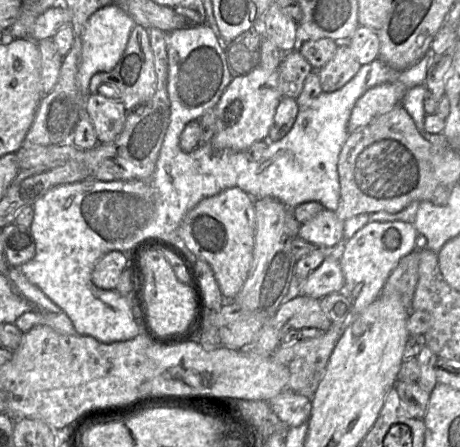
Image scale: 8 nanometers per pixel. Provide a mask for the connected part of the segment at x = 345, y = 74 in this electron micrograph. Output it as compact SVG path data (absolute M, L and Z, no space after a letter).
M338 42L333 58L317 71L322 91L334 92L342 88L356 75L361 66L348 44Z

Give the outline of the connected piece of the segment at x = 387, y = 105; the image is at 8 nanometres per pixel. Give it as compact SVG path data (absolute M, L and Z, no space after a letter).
M383 83L367 90L352 109L348 121L349 133L401 104L408 89L401 83Z

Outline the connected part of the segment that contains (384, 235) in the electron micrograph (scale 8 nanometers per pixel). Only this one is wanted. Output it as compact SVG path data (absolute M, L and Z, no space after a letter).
M369 221L350 239L344 241L338 251L344 276L344 286L339 293L349 301L351 314L359 314L378 298L400 259L419 249L420 244L421 238L414 224L403 221Z

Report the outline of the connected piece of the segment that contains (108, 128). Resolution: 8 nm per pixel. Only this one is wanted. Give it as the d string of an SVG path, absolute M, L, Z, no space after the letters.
M90 94L85 100L85 115L91 120L99 143L109 143L122 132L127 110L120 100Z

